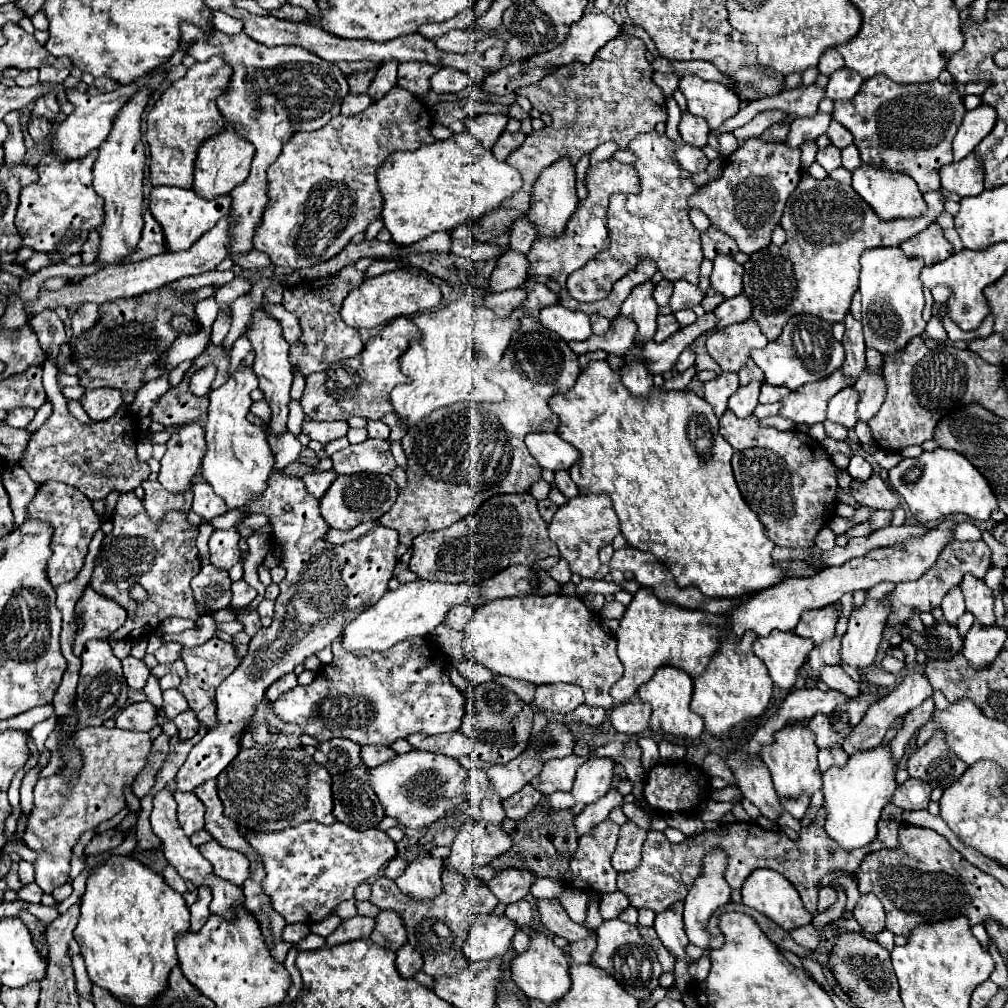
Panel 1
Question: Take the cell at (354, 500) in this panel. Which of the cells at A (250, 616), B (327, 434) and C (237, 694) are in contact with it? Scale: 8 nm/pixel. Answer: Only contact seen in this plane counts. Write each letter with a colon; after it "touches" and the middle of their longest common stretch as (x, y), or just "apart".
A: apart
B: apart
C: touches (321, 515)

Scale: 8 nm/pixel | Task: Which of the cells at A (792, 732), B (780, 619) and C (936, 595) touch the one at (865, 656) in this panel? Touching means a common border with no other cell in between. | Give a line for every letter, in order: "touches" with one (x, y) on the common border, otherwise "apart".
A: apart
B: touches (882, 581)
C: touches (889, 606)

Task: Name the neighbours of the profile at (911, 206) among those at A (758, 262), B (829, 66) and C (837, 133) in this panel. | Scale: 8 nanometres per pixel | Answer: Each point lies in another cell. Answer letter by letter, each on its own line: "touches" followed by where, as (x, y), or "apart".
A: touches (895, 217)
B: apart
C: apart

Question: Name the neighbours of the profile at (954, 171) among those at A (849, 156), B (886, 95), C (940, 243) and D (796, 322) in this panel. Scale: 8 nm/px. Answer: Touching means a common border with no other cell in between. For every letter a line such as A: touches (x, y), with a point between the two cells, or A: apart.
A: apart
B: touches (939, 173)
C: apart
D: apart

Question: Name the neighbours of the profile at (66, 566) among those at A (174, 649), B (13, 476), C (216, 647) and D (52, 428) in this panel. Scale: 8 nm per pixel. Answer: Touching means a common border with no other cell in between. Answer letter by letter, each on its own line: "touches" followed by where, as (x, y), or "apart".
A: apart
B: touches (30, 500)
C: apart
D: touches (68, 485)

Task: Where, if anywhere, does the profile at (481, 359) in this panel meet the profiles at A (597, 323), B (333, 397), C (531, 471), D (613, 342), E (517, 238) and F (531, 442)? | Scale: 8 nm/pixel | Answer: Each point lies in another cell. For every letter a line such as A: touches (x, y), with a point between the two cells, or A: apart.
A: apart
B: touches (408, 345)
C: touches (487, 378)
D: apart
E: apart
F: apart

